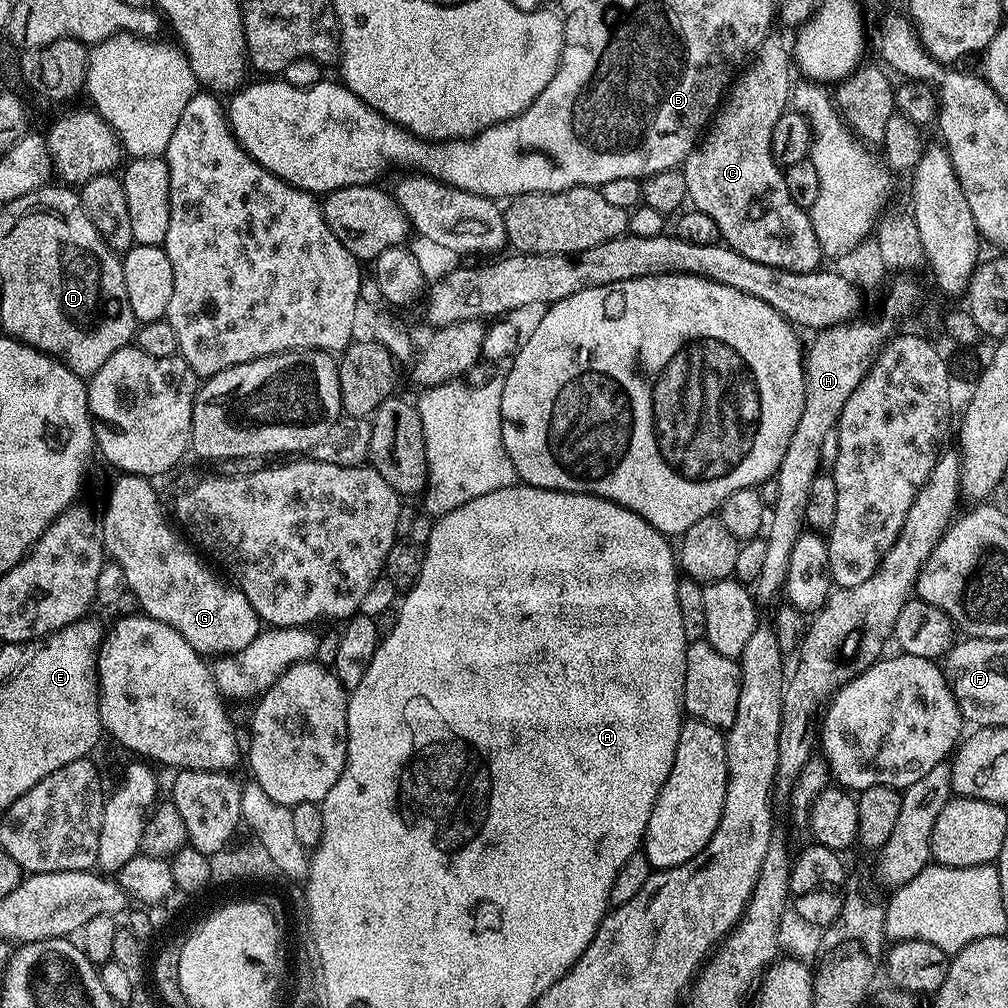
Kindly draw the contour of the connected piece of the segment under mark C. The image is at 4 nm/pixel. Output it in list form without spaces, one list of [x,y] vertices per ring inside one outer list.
[[[775,38],[765,40],[751,63],[735,77],[706,135],[684,159],[682,171],[691,207],[714,218],[714,226],[718,226],[720,231],[720,240],[729,248],[766,266],[791,272],[814,272],[821,267],[822,253],[814,234],[812,217],[798,206],[798,202],[794,202],[794,198],[790,198],[784,168],[776,163],[772,153],[774,126],[778,126],[778,118],[789,111],[793,87],[792,68],[788,65],[788,52],[783,42]]]

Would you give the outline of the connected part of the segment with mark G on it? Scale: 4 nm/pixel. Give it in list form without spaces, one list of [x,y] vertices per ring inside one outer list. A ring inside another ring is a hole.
[[[124,474],[119,478],[121,480],[113,486],[112,493],[108,496],[104,521],[102,518],[98,527],[100,538],[104,541],[104,551],[110,557],[111,563],[121,567],[127,591],[130,596],[132,592],[133,598],[140,603],[139,611],[178,630],[182,638],[186,638],[186,642],[190,642],[190,646],[194,646],[194,650],[205,658],[219,658],[227,656],[229,652],[246,650],[246,646],[250,646],[250,642],[254,642],[256,635],[262,631],[262,621],[254,606],[250,606],[246,594],[242,594],[231,583],[223,579],[220,581],[199,560],[201,557],[194,551],[193,545],[176,537],[177,529],[170,520],[168,525],[167,518],[160,513],[160,500],[145,477]]]

